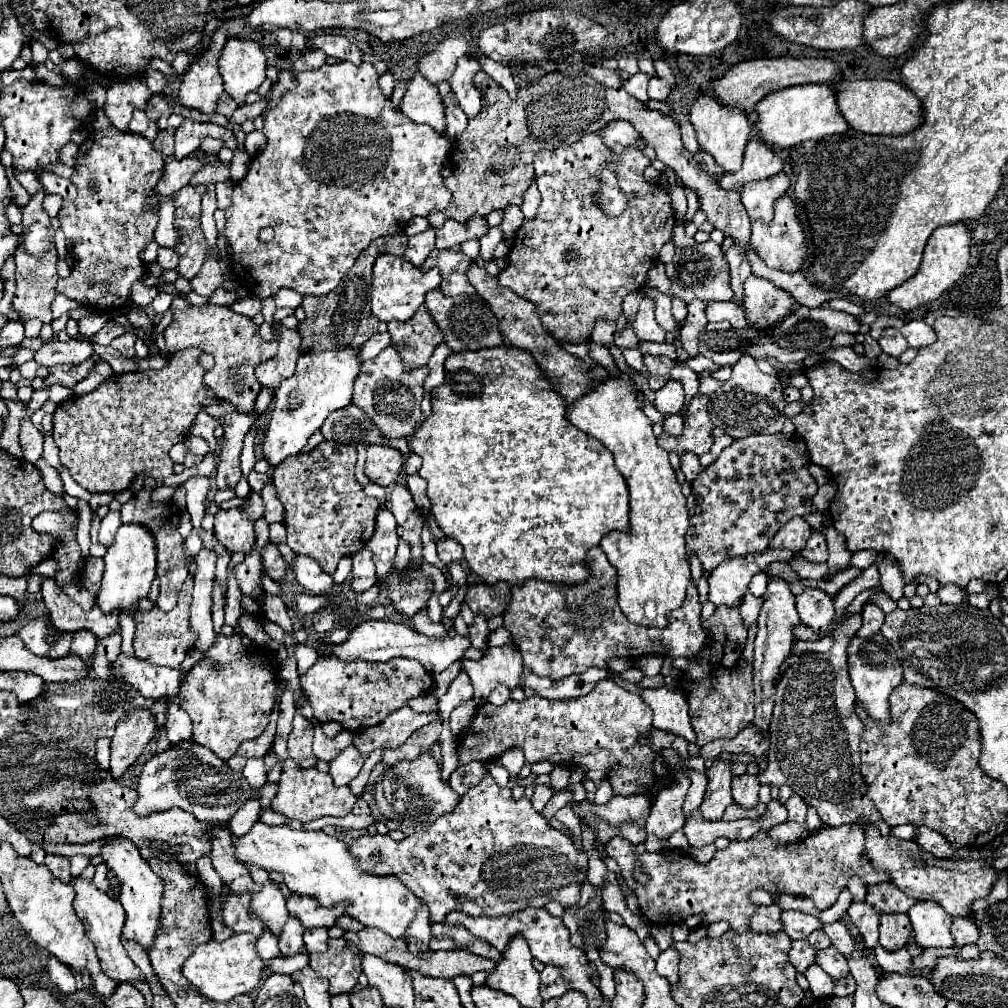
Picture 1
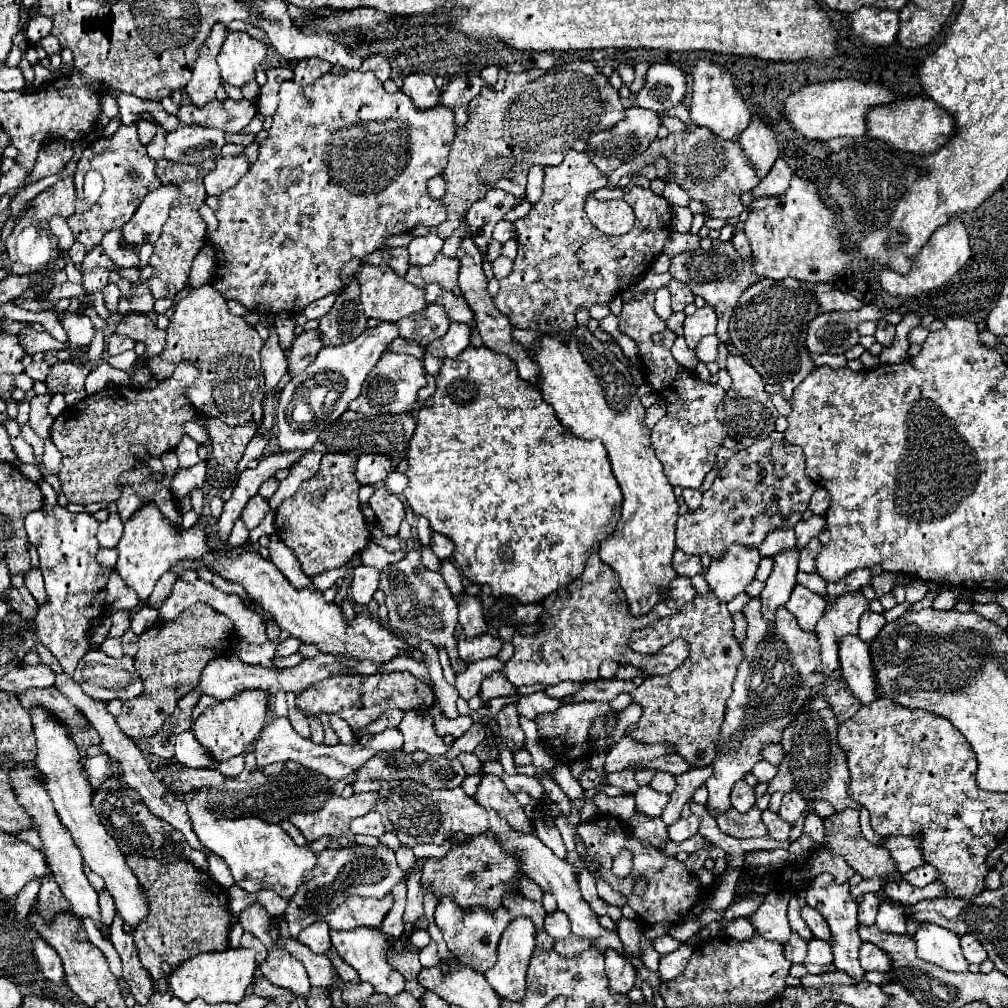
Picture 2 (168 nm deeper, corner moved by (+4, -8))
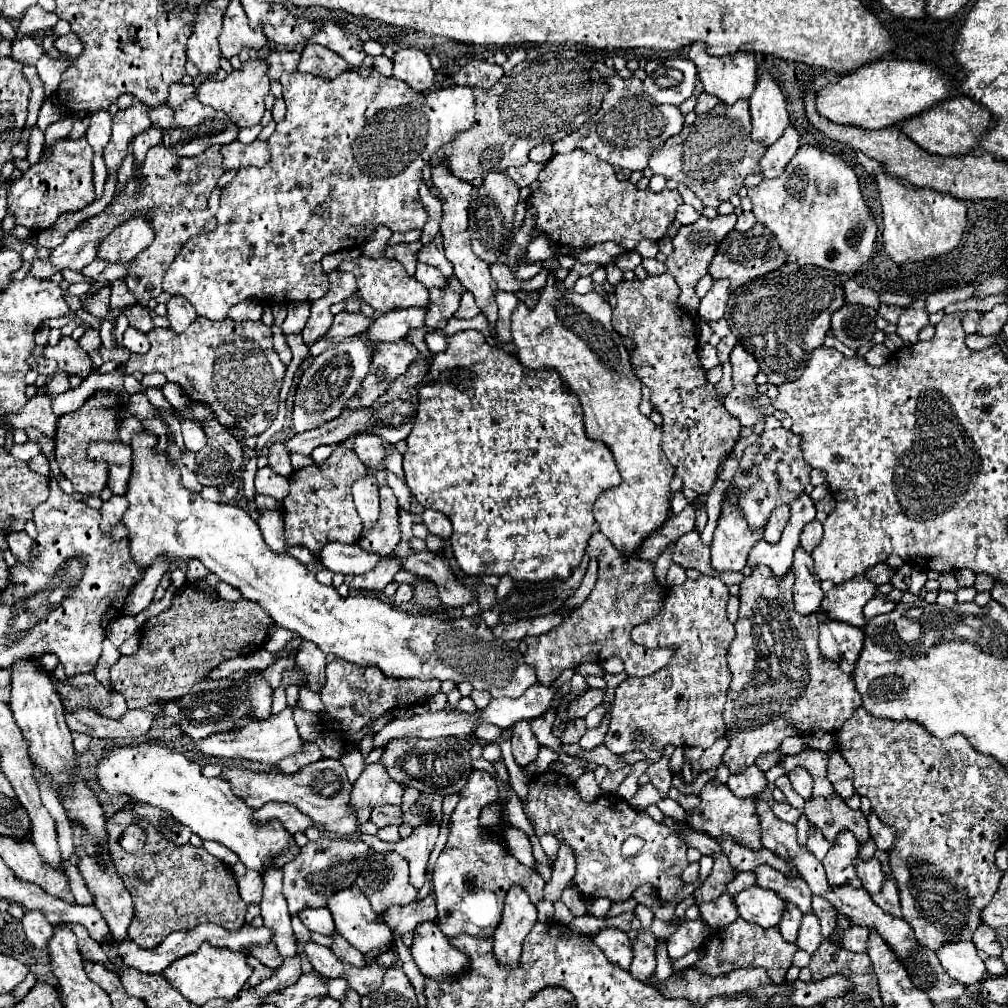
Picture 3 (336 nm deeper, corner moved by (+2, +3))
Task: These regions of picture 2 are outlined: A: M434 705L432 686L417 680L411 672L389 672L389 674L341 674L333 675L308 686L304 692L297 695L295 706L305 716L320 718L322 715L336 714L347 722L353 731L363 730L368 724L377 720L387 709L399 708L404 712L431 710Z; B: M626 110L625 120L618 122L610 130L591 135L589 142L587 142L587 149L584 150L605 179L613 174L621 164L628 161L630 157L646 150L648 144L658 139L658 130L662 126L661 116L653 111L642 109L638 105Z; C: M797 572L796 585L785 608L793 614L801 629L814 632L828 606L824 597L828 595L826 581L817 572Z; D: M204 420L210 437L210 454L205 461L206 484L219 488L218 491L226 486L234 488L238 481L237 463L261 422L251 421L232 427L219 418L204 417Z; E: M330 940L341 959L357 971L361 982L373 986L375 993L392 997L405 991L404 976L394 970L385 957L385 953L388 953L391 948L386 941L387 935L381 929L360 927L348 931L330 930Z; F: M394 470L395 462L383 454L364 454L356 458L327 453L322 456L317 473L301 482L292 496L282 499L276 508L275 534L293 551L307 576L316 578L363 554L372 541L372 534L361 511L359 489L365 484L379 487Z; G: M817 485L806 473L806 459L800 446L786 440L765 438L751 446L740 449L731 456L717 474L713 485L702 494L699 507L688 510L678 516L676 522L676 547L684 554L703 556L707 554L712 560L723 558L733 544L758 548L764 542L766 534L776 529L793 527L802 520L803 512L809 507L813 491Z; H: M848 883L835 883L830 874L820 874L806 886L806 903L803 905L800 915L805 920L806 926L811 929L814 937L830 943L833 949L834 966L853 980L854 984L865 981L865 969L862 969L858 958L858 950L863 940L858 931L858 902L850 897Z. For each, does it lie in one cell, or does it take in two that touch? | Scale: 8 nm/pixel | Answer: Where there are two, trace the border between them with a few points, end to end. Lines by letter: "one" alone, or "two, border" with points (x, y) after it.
A: one
B: one
C: two, border (796, 583), (804, 585), (823, 597)
D: one
E: one
F: two, border (357, 458), (354, 465), (354, 476), (362, 484)
G: one
H: two, border (806, 904), (814, 907), (825, 920), (831, 935), (830, 942)

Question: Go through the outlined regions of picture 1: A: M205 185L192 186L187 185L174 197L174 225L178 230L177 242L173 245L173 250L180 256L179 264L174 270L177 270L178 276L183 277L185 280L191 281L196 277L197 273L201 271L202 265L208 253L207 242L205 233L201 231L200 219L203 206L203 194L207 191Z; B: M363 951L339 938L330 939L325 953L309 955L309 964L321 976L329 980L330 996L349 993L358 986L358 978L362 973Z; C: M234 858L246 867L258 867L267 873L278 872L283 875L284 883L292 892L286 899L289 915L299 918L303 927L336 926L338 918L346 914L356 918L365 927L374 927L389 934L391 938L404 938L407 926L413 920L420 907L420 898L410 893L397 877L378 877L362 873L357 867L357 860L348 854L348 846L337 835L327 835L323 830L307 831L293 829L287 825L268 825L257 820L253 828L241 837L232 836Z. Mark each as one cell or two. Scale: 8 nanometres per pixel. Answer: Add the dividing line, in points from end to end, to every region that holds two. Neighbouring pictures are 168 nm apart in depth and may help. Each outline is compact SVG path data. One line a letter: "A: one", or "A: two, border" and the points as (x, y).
A: one
B: one
C: two, border (292, 894), (315, 897), (323, 905), (345, 900), (348, 903), (347, 913)

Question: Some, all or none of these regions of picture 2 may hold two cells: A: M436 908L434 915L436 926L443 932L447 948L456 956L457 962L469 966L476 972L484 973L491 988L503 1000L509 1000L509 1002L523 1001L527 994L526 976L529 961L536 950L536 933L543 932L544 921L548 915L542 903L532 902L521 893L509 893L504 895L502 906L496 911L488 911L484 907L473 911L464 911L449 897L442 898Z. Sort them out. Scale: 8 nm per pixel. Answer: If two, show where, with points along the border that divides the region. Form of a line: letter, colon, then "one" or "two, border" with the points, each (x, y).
A: two, border (536, 932), (527, 916), (515, 917), (498, 939), (496, 961), (484, 973)

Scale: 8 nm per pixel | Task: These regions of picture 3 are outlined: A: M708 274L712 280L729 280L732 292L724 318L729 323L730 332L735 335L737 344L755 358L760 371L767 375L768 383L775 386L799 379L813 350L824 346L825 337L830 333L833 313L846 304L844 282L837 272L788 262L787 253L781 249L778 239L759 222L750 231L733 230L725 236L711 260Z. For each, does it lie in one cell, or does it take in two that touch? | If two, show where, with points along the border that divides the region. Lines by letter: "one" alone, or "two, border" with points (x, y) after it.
A: two, border (787, 263), (771, 270), (767, 274), (757, 276), (732, 290)

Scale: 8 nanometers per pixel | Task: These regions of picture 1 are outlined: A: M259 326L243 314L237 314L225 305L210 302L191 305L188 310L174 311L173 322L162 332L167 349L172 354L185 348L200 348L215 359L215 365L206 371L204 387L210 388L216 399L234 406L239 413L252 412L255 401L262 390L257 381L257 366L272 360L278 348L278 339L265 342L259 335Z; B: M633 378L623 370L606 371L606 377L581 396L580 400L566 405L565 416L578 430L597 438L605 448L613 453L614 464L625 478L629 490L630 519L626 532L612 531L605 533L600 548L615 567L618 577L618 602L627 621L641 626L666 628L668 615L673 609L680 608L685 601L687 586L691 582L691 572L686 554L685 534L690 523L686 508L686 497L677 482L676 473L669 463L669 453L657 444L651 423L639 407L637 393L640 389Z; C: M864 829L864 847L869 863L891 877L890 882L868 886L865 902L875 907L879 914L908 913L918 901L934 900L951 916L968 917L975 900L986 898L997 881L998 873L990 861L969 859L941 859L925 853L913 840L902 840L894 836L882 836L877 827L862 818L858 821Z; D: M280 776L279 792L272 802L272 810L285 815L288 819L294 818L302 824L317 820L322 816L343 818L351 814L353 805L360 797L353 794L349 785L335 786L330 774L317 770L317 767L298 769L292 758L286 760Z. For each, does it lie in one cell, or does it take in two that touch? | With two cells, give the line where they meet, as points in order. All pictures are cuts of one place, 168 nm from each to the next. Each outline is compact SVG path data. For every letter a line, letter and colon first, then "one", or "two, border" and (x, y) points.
A: one
B: one
C: two, border (892, 883), (905, 892), (917, 901)
D: one

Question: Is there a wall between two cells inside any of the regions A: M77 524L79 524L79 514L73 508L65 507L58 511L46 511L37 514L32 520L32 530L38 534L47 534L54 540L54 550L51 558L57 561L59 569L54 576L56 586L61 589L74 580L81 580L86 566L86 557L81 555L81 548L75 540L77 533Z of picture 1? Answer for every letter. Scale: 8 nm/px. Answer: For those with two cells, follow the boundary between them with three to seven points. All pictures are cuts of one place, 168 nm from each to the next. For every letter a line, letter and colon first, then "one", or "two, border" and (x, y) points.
A: one

